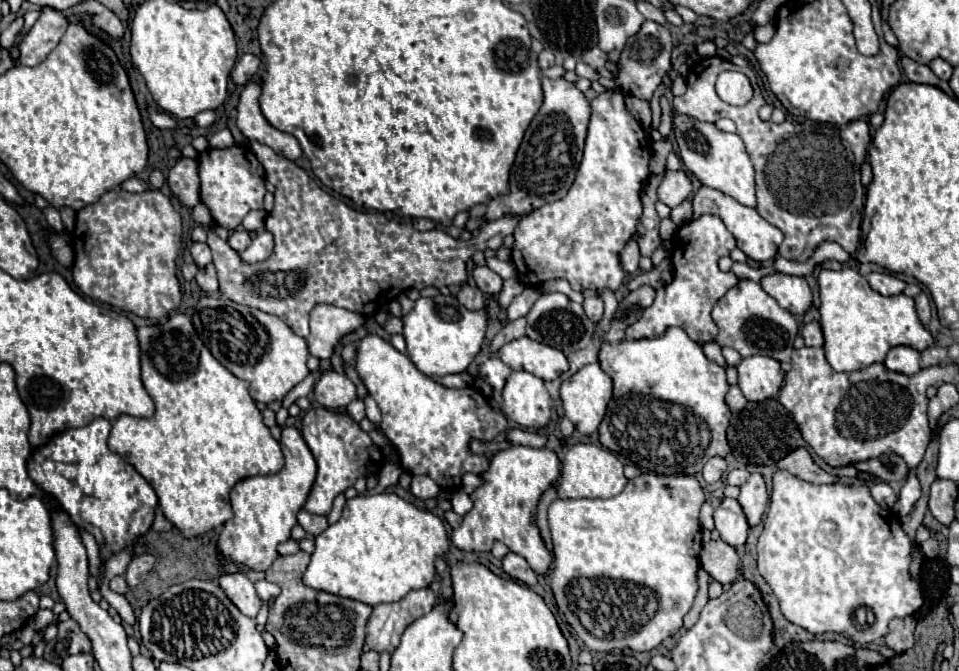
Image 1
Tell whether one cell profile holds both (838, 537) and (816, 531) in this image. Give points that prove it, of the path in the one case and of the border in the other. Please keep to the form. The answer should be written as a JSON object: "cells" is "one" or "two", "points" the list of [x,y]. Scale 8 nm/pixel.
{"cells":"one","points":[[826,543]]}

